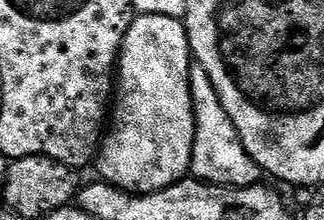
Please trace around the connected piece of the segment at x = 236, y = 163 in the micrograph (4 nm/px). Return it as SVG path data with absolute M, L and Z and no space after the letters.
M197 62L191 65L191 101L195 107L195 141L193 142L193 154L191 155L190 175L197 180L203 180L206 184L222 184L225 188L248 188L260 183L261 169L257 162L245 150L229 114L225 114L225 106L221 106L221 98L205 70Z

